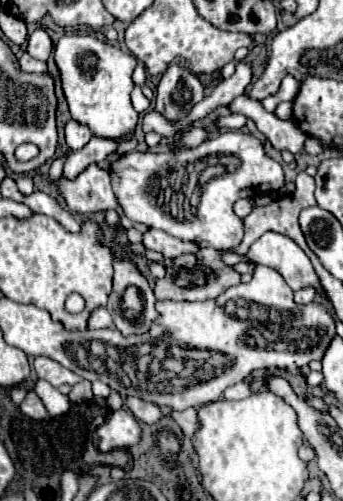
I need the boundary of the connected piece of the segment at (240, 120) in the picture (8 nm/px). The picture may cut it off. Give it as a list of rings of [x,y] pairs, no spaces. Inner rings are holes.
[[[228,114],[218,118],[218,128],[228,128],[228,130],[240,130],[246,124],[246,116],[242,114]]]

